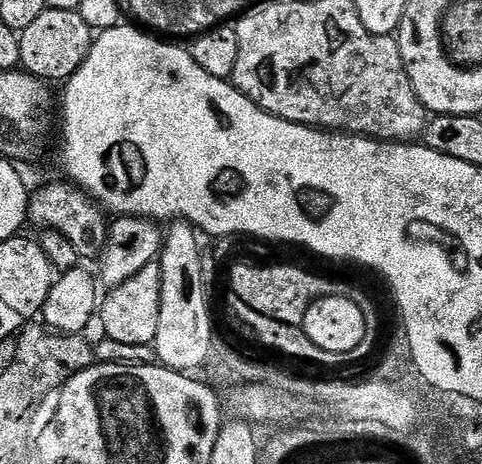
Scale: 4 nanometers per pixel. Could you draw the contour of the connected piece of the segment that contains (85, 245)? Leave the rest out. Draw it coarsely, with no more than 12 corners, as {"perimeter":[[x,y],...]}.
{"perimeter":[[74,183],[27,200],[30,226],[56,231],[87,257],[106,245],[104,208]]}

